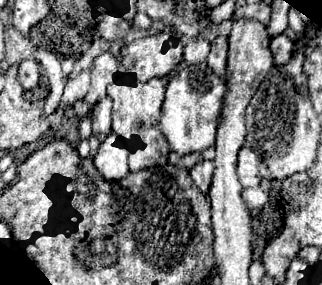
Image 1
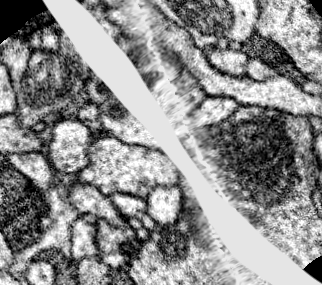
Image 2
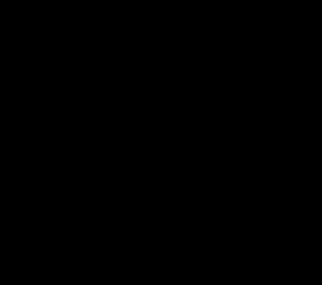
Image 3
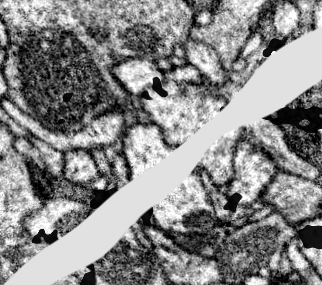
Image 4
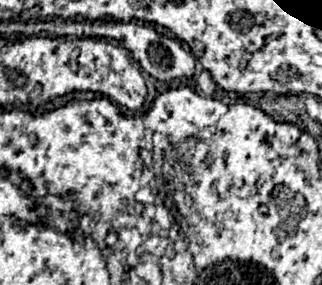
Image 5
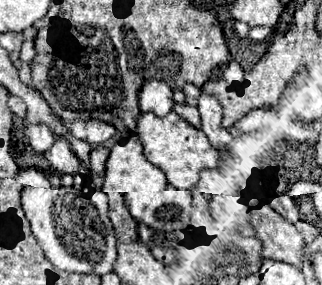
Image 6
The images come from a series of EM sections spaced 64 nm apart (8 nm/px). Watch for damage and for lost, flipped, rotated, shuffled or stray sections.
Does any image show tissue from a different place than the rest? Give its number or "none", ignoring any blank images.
5

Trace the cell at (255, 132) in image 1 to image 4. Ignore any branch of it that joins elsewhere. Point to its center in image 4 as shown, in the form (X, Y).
(124, 270)

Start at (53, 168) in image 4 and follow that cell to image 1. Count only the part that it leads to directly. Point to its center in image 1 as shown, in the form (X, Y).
(255, 195)

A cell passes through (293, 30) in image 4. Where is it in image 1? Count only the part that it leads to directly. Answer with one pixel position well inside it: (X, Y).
(28, 73)

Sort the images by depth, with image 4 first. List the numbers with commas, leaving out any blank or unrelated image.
4, 6, 2, 1

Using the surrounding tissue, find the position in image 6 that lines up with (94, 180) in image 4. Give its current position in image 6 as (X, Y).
(69, 163)

